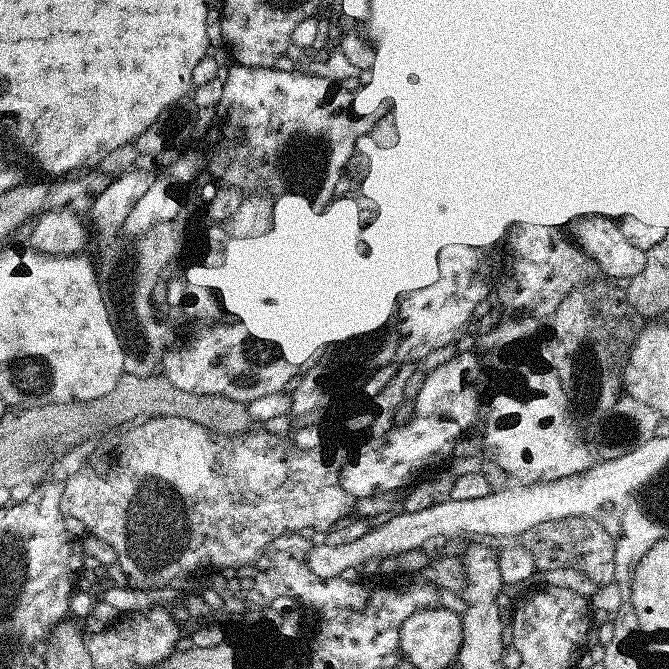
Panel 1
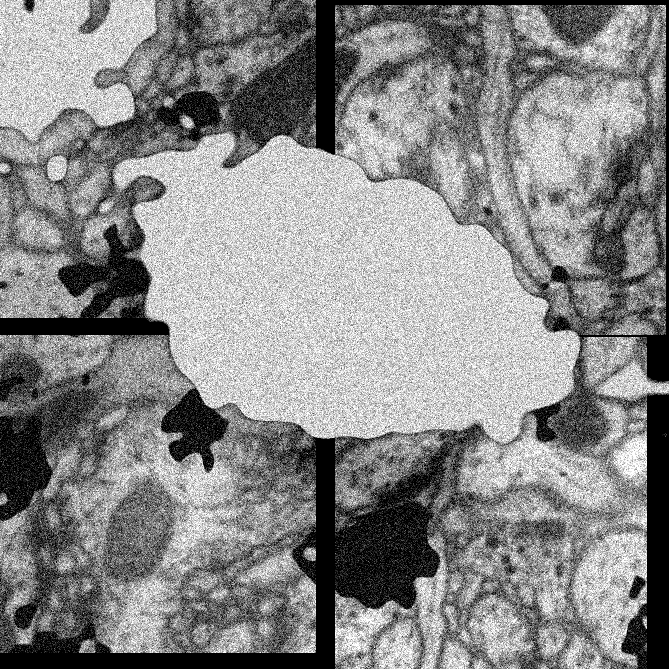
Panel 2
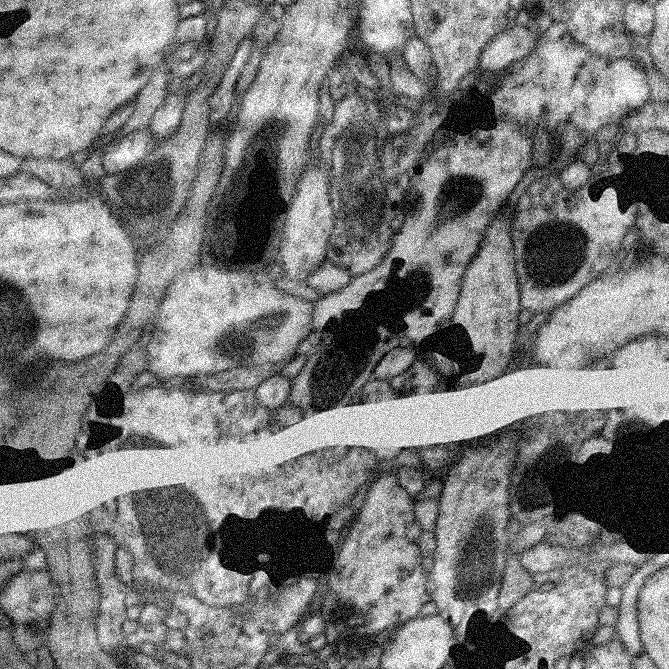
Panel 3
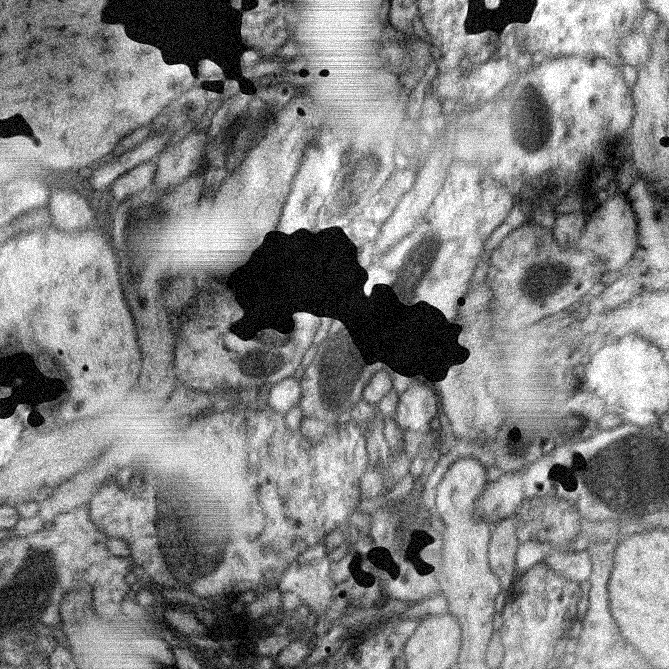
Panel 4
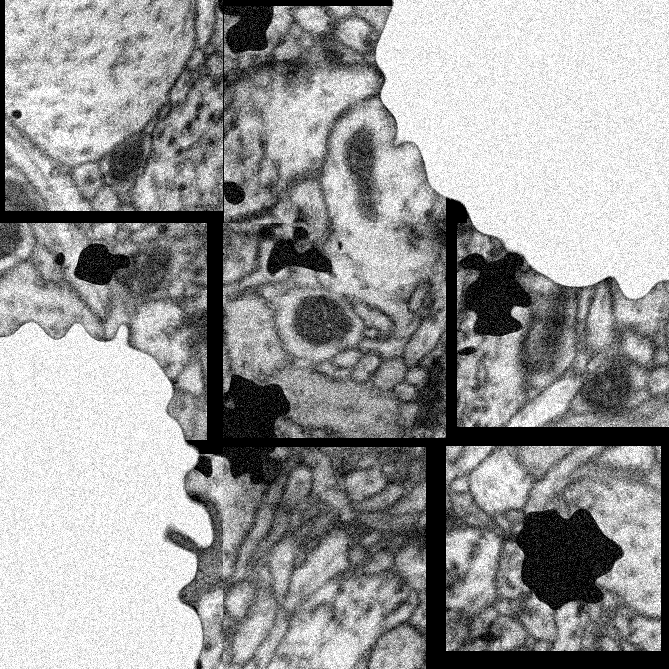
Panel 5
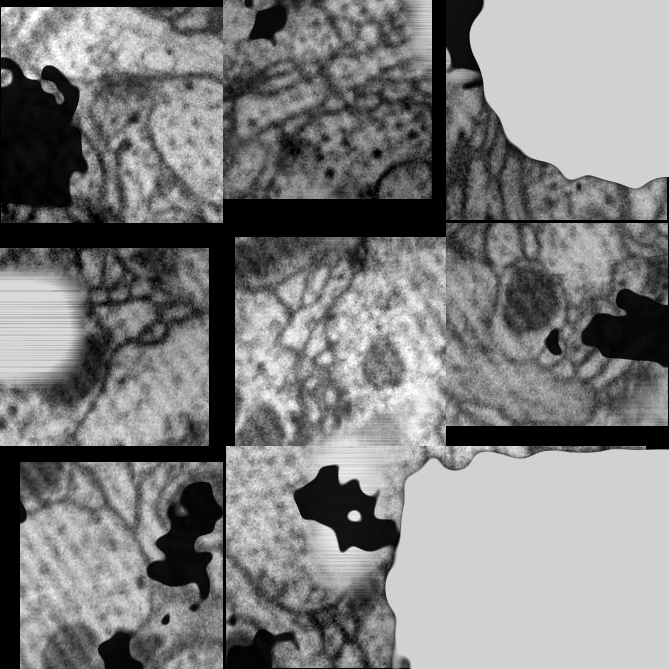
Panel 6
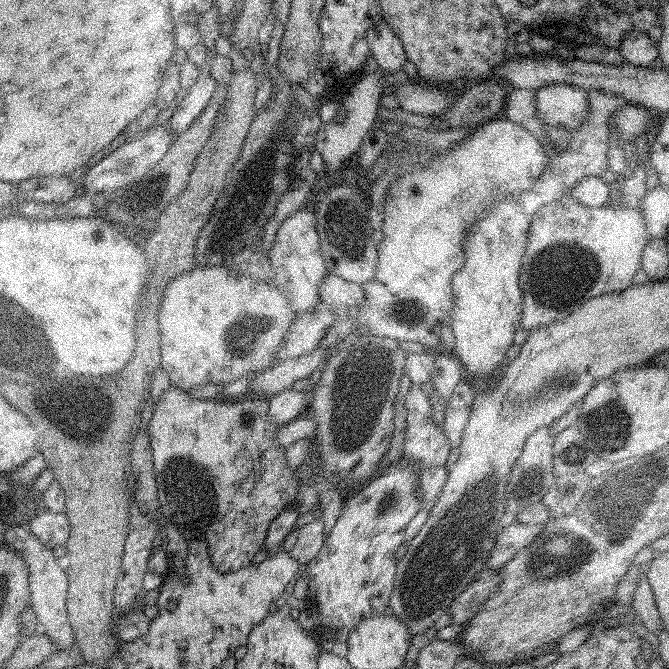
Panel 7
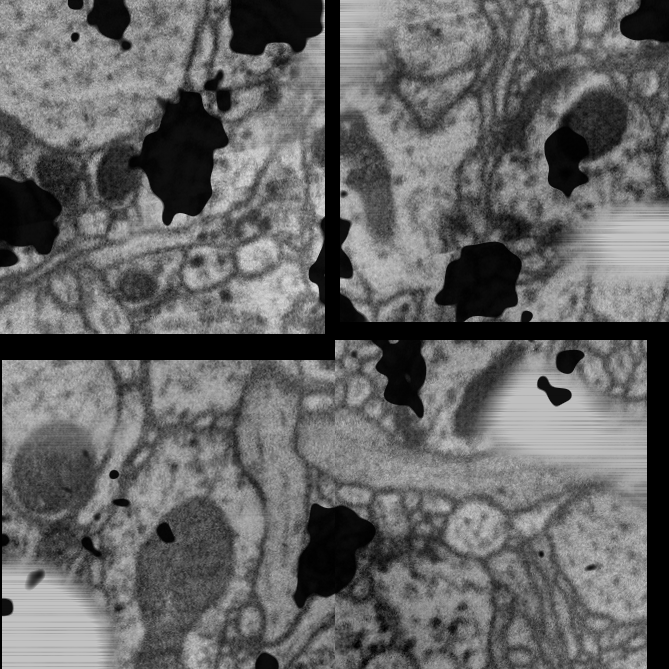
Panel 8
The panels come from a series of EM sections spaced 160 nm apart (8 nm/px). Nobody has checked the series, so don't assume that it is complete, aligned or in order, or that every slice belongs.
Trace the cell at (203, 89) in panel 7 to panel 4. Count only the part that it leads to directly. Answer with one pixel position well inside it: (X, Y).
(177, 162)

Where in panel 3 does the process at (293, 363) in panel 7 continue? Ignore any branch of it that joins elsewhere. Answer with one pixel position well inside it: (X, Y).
(236, 380)

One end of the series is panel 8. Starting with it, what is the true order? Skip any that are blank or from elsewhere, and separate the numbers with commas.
8, 5, 6, 2, 1, 4, 3, 7

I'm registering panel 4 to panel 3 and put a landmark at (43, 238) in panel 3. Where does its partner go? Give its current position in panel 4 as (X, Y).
(53, 265)

